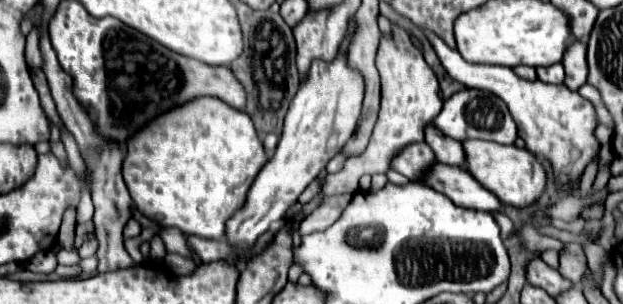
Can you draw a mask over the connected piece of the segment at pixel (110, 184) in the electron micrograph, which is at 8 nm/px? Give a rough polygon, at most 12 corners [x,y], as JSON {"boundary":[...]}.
{"boundary":[[49,35],[43,71],[63,124],[91,167],[101,273],[133,267],[123,227],[133,203],[123,147],[103,147]]}

